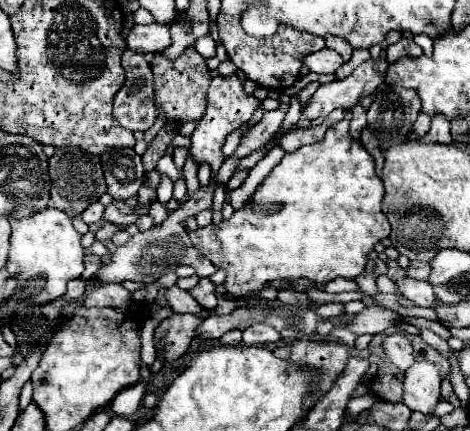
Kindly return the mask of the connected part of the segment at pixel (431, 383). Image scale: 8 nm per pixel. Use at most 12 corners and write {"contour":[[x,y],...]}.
{"contour":[[414,362],[404,374],[404,404],[430,414],[440,402],[440,370]]}

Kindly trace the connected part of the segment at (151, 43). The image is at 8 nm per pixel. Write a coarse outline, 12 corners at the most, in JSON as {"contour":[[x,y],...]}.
{"contour":[[166,24],[134,26],[126,38],[136,52],[170,46]]}

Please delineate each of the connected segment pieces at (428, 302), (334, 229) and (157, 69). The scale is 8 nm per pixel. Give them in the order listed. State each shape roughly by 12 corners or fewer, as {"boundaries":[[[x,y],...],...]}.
{"boundaries":[[[404,278],[398,292],[416,306],[434,306],[428,282]],[[348,120],[190,232],[234,296],[364,272],[390,236]],[[190,46],[176,60],[156,54],[156,108],[166,122],[196,122],[212,80]]]}

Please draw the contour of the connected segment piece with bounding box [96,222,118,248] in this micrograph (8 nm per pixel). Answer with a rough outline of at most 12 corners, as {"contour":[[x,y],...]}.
{"contour":[[106,222],[98,232],[96,240],[110,248],[110,238],[118,230],[116,224]]}

